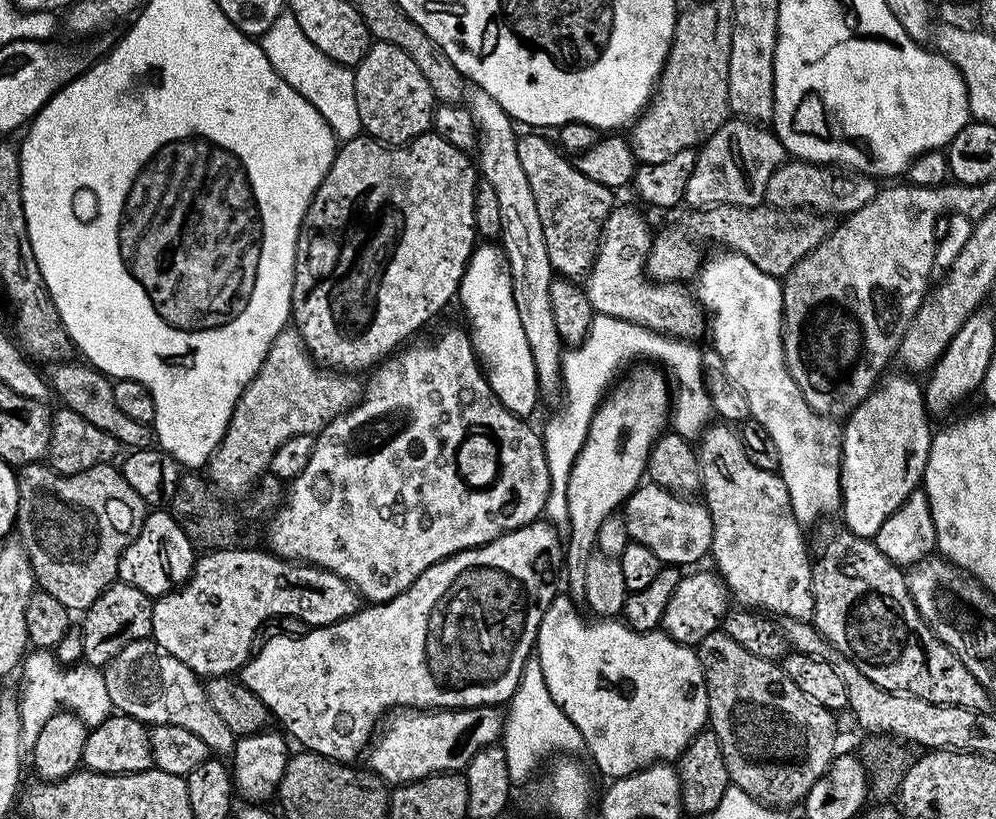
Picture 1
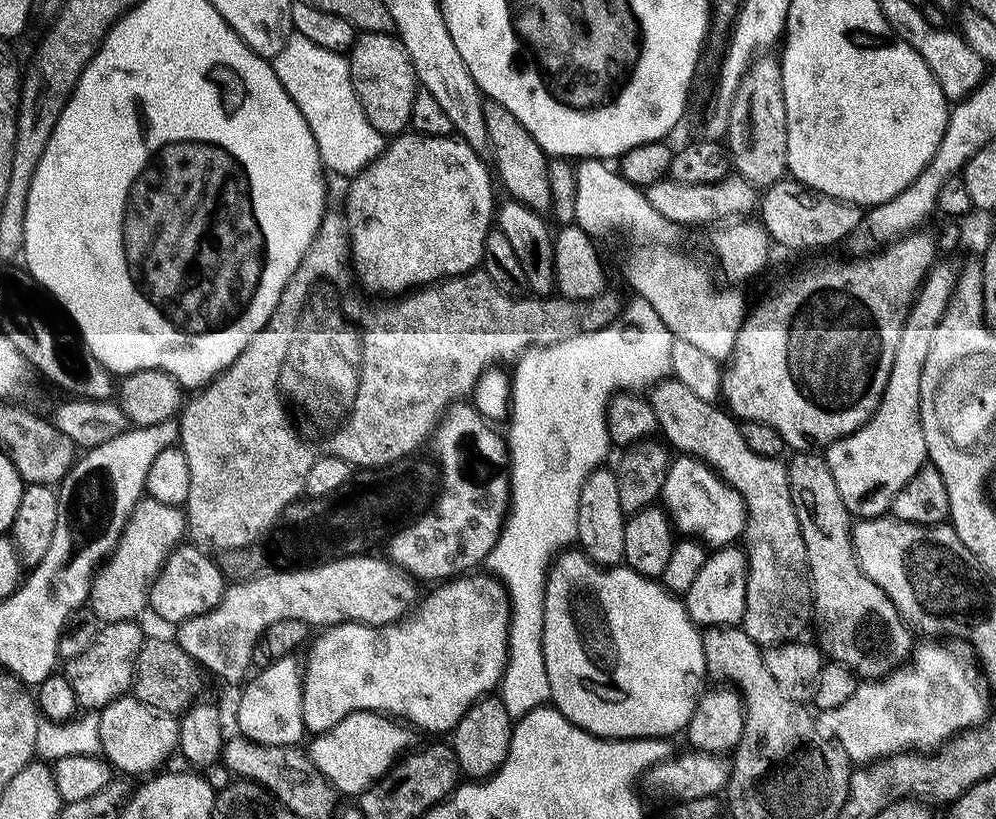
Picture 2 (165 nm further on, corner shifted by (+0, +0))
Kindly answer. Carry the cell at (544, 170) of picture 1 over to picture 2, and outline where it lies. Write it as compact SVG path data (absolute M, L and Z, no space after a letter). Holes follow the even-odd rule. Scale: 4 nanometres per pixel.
M485 103L484 121L488 131L488 148L496 162L494 172L499 183L500 180L504 183L504 188L508 191L507 195L538 213L547 213L552 207L552 196L548 177L550 160L544 149L540 148L534 137L521 126L518 118L514 118L514 114L510 114L510 110L506 110L501 104Z

